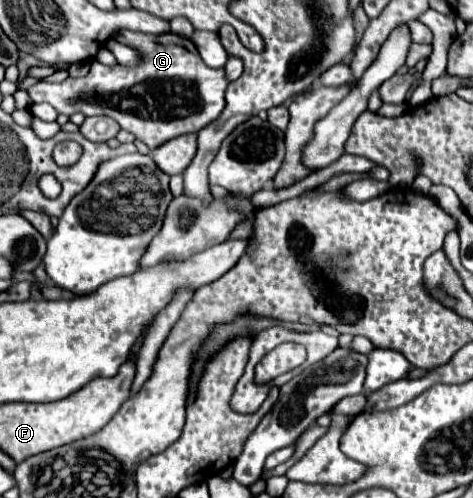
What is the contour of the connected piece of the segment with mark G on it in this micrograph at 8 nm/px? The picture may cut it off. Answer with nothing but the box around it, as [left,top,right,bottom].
[26,30,228,150]

